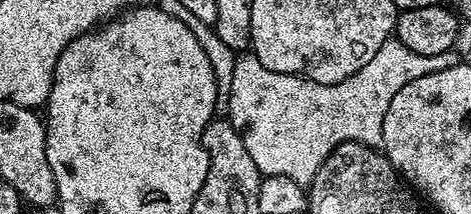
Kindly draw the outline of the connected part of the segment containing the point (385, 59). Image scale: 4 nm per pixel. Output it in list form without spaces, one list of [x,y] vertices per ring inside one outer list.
[[[392,38],[357,74],[336,84],[318,84],[303,76],[269,70],[254,54],[239,54],[233,66],[231,93],[225,101],[226,115],[241,134],[253,166],[263,176],[293,178],[293,182],[307,186],[337,146],[352,140],[378,149],[383,143],[385,114],[397,90],[409,86],[413,78],[423,78],[455,63],[454,51],[416,54]]]

